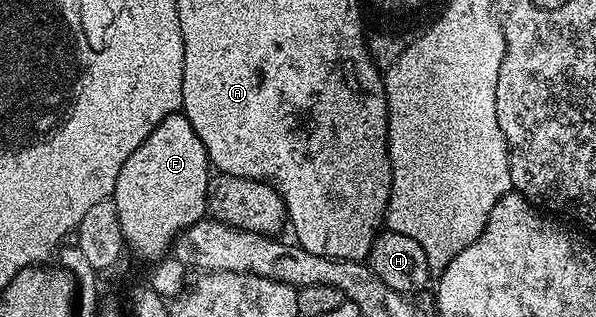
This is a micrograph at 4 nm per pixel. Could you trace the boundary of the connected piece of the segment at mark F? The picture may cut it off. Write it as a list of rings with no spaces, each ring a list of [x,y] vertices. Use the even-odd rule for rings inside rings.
[[[182,111],[169,114],[169,118],[161,121],[153,134],[125,158],[125,166],[121,166],[121,174],[117,174],[113,199],[126,247],[140,252],[149,262],[166,257],[175,237],[208,215],[207,188],[212,175],[213,165],[189,118]]]

